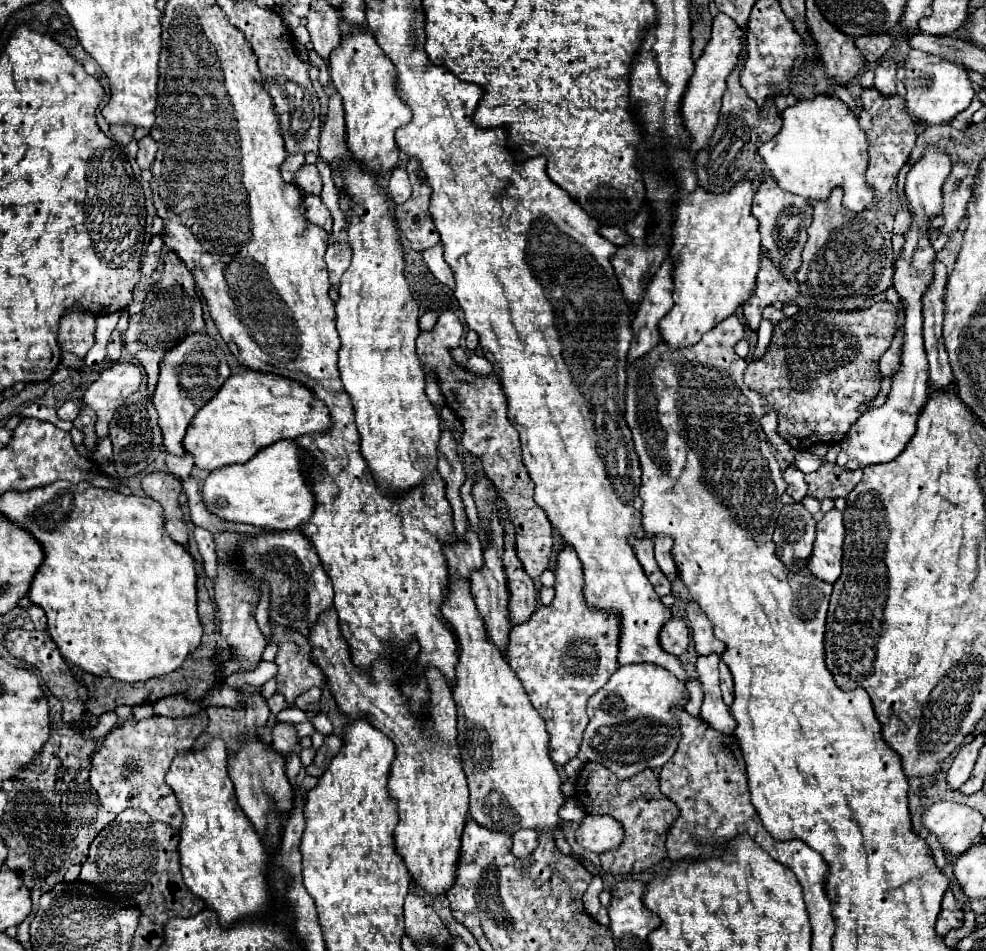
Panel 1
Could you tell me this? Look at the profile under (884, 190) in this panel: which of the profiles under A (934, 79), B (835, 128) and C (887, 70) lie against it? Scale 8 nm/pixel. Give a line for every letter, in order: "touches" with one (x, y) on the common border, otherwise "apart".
A: touches (907, 111)
B: touches (868, 158)
C: touches (882, 92)

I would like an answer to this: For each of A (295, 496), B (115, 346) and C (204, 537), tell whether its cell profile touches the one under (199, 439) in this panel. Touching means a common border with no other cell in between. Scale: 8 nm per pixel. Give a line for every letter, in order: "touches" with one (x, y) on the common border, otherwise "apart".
A: touches (254, 454)
B: apart
C: apart

